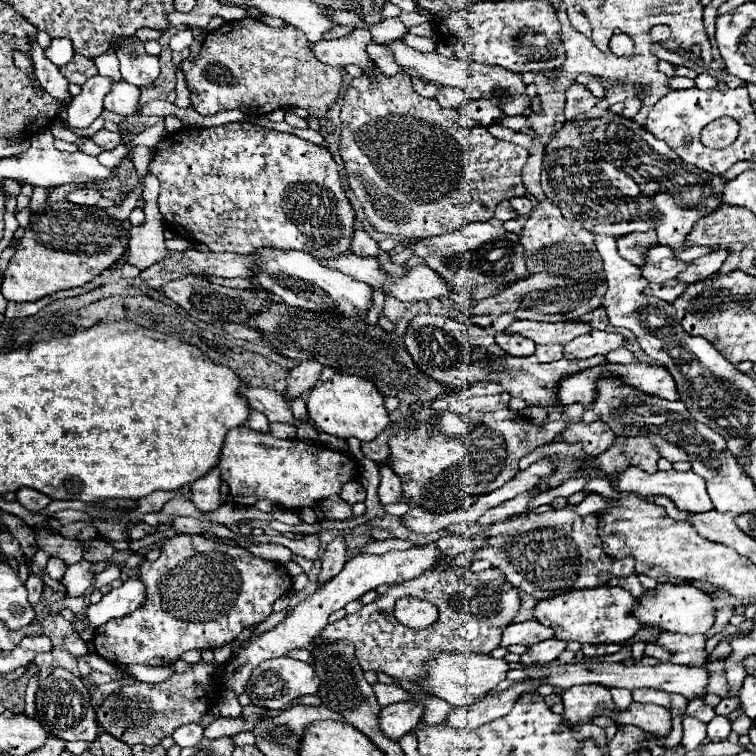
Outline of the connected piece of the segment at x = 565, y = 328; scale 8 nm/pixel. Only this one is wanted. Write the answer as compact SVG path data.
M515 320L505 332L521 334L523 338L533 340L535 344L567 344L573 338L589 332L591 326L585 322L531 322Z

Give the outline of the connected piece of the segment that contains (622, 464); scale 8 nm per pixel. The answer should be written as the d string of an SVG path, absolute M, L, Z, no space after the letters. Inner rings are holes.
M617 436L613 446L597 458L597 464L601 464L601 468L605 468L605 472L621 472L629 466L637 466L643 472L653 474L653 472L657 472L655 466L657 466L659 458L661 458L659 450L655 448L655 444L649 442L649 438Z

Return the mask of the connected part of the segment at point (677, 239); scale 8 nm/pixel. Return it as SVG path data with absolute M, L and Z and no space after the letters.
M591 108L579 116L579 122L559 128L545 144L541 172L541 186L545 196L559 206L567 220L581 222L585 230L593 234L611 234L615 238L631 232L645 232L653 226L659 234L659 242L671 246L673 250L683 250L685 236L691 232L693 224L705 216L705 212L713 212L713 208L721 206L717 204L717 188L721 188L725 182L727 180L701 172L701 168L679 160L675 152L665 142L653 138L651 132L643 128L629 130L629 120L611 114L607 108Z

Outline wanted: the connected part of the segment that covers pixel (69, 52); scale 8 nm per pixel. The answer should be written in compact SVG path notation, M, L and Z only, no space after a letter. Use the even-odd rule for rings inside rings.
M53 38L49 48L45 48L45 56L55 64L55 66L65 66L73 58L73 46L71 40L67 38Z

